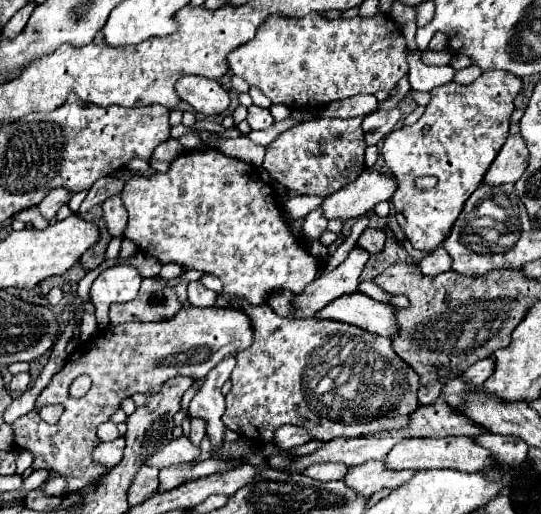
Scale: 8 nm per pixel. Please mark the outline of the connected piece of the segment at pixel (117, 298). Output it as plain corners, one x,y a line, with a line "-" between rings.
113,265
99,273
91,287
91,301
99,327
107,327
107,313
113,303
127,303
137,297
143,277
133,265

